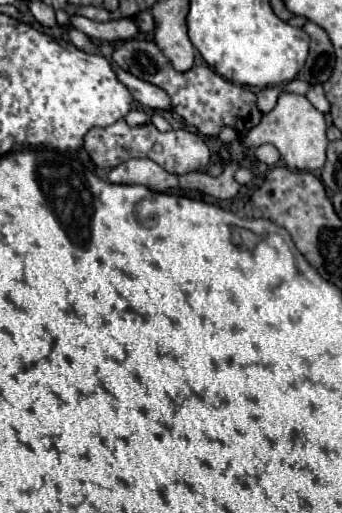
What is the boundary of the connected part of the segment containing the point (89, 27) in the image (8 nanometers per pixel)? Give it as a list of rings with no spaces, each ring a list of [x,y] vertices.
[[[71,17],[71,23],[83,31],[85,35],[89,35],[91,39],[99,39],[99,41],[127,41],[139,35],[139,29],[135,25],[133,19],[119,19],[119,21],[109,21],[109,23],[95,23],[89,21],[85,17]]]

